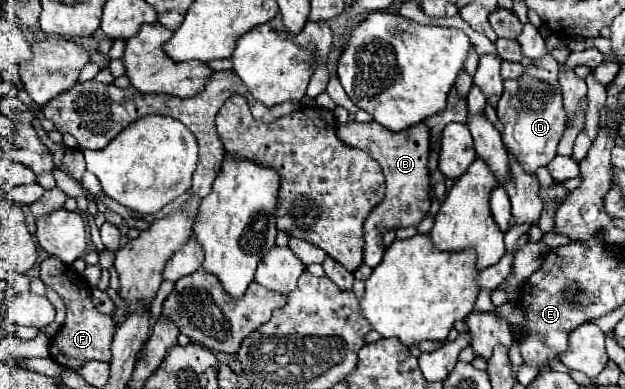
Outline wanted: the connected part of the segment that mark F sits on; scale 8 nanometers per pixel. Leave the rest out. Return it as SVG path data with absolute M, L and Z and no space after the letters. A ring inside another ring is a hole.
M53 256L45 258L39 266L41 266L41 280L45 282L45 286L53 288L67 306L65 324L59 330L59 334L51 340L51 348L49 348L51 358L57 364L65 368L73 368L73 370L79 370L89 360L111 362L111 342L115 334L115 322L111 320L111 316L97 312L97 308L91 302L91 290L85 284L85 278L77 274L71 266L63 266Z

